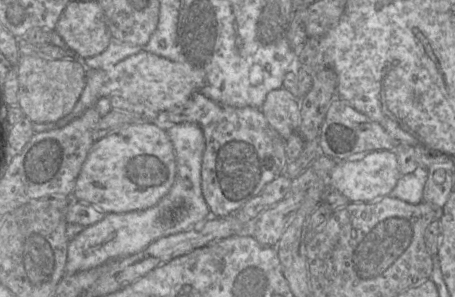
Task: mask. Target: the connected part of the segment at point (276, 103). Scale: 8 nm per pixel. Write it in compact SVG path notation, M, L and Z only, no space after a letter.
M285 88L270 91L261 107L269 125L286 141L300 125L300 100Z

